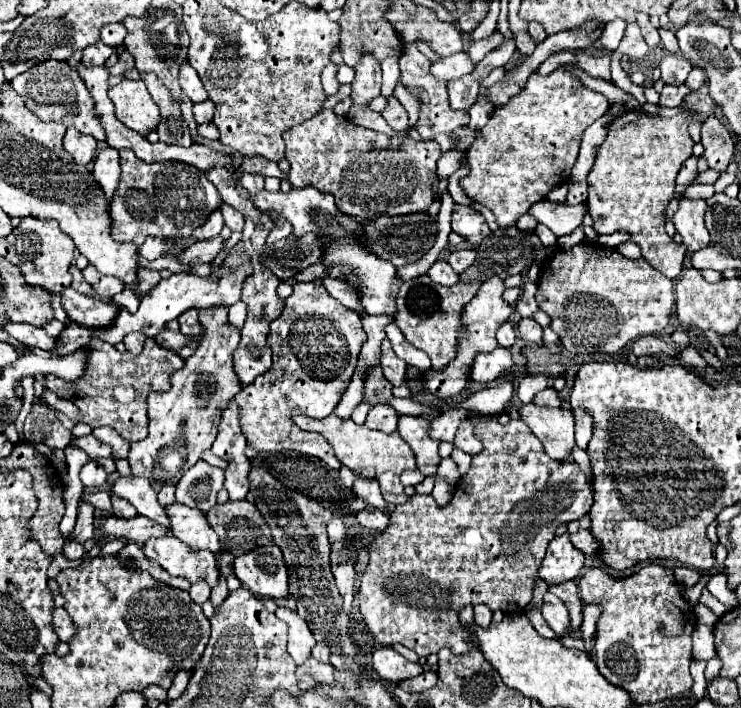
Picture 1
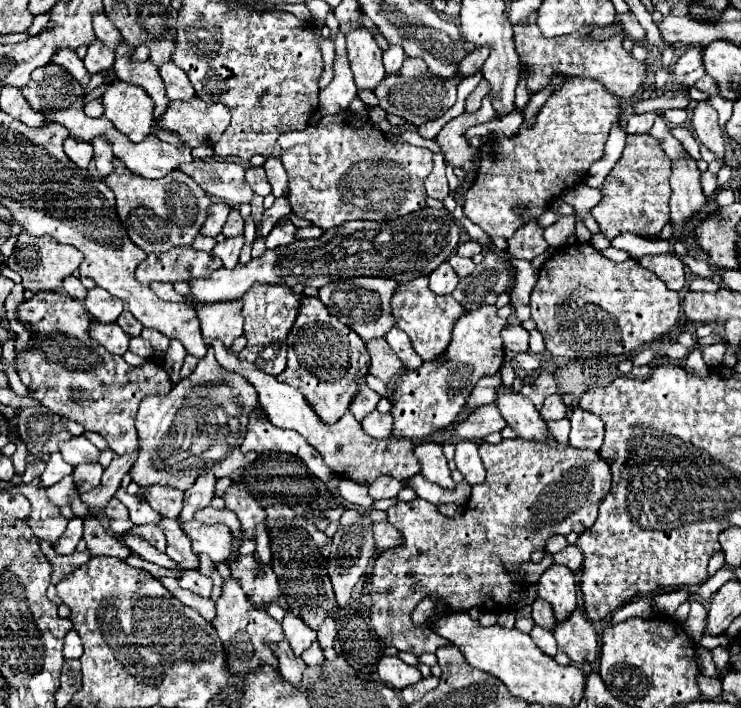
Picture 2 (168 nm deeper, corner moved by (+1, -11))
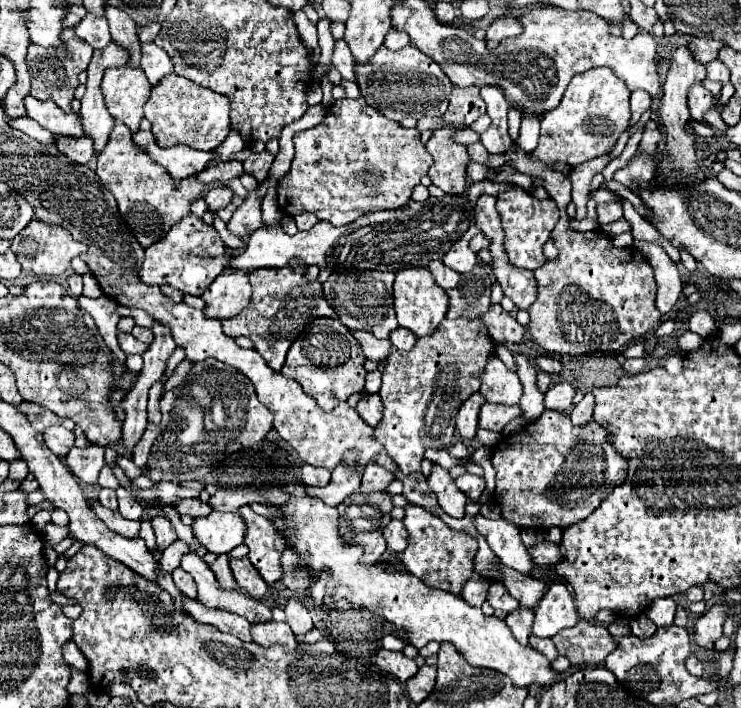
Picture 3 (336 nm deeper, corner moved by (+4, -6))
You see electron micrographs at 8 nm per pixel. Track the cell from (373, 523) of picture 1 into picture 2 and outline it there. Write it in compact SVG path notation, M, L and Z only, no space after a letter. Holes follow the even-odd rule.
M380 521L372 525L372 531L376 535L376 545L380 549L390 549L390 547L400 547L402 535L396 527L392 527L388 521Z

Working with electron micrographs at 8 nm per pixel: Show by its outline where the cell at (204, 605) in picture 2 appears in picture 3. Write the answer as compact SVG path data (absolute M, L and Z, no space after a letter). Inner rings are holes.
M183 596L185 598L185 610L189 610L189 614L193 614L195 620L205 622L205 624L213 624L217 630L233 634L237 638L241 638L243 642L251 642L251 634L249 634L249 620L241 618L237 614L229 614L227 610L209 610L207 606L201 606L201 602Z

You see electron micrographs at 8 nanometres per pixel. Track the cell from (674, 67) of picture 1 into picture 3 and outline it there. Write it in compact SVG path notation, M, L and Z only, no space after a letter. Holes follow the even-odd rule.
M691 38L691 42L687 46L689 46L693 58L697 58L697 62L707 64L717 58L717 50L723 48L725 44L721 40L713 40L713 38Z

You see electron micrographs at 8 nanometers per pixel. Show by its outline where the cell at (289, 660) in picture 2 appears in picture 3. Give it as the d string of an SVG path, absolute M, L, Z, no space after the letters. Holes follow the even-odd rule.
M263 622L263 624L253 624L251 626L251 636L253 642L257 642L259 646L273 646L279 644L287 650L295 650L297 640L289 628L289 624L285 622Z

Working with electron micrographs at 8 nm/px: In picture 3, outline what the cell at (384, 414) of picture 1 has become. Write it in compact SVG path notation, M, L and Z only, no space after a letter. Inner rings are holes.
M367 394L359 404L357 404L357 412L359 416L371 426L375 428L383 416L383 404L379 394Z

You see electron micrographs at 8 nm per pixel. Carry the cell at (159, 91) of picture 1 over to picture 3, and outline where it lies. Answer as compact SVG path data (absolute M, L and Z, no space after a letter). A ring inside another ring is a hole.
M107 6L105 16L109 20L111 28L111 38L119 46L125 46L129 50L129 66L131 68L141 68L141 42L137 38L137 24L119 8Z

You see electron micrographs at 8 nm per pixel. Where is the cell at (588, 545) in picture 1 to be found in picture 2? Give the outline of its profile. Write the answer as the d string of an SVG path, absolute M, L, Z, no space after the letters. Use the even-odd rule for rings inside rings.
M566 545L562 551L552 555L552 563L556 565L566 565L568 569L572 569L574 573L580 573L582 567L582 555L580 549L576 545Z

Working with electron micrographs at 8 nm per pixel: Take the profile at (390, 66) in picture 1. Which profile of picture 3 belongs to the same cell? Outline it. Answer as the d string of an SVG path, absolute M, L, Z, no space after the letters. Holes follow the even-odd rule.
M389 30L385 36L385 48L387 50L401 50L403 46L409 44L409 36L405 36L405 32L397 32L397 30Z

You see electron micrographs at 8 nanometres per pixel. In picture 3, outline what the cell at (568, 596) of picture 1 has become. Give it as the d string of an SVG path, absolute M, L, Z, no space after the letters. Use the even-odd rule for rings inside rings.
M579 620L577 626L561 630L551 640L559 654L567 656L575 666L601 666L605 656L615 648L607 628L587 620Z

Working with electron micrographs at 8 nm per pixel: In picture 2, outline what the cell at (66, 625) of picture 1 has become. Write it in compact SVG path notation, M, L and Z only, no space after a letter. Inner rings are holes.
M72 629L64 639L64 657L66 659L80 659L80 655L82 655L82 641L76 635L76 631Z

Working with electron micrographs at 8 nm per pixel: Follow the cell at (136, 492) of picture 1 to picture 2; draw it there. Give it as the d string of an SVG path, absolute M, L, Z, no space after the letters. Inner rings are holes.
M162 519L158 523L168 539L168 547L166 547L166 555L178 563L178 567L182 569L200 569L198 557L194 555L188 535L184 535L184 531L180 529L180 523L176 519Z

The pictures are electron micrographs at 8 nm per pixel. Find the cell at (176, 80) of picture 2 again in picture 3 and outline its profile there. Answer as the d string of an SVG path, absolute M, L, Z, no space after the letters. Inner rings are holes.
M143 44L143 58L141 68L151 82L151 86L157 86L161 78L173 74L173 62L165 50L161 50L157 44Z

